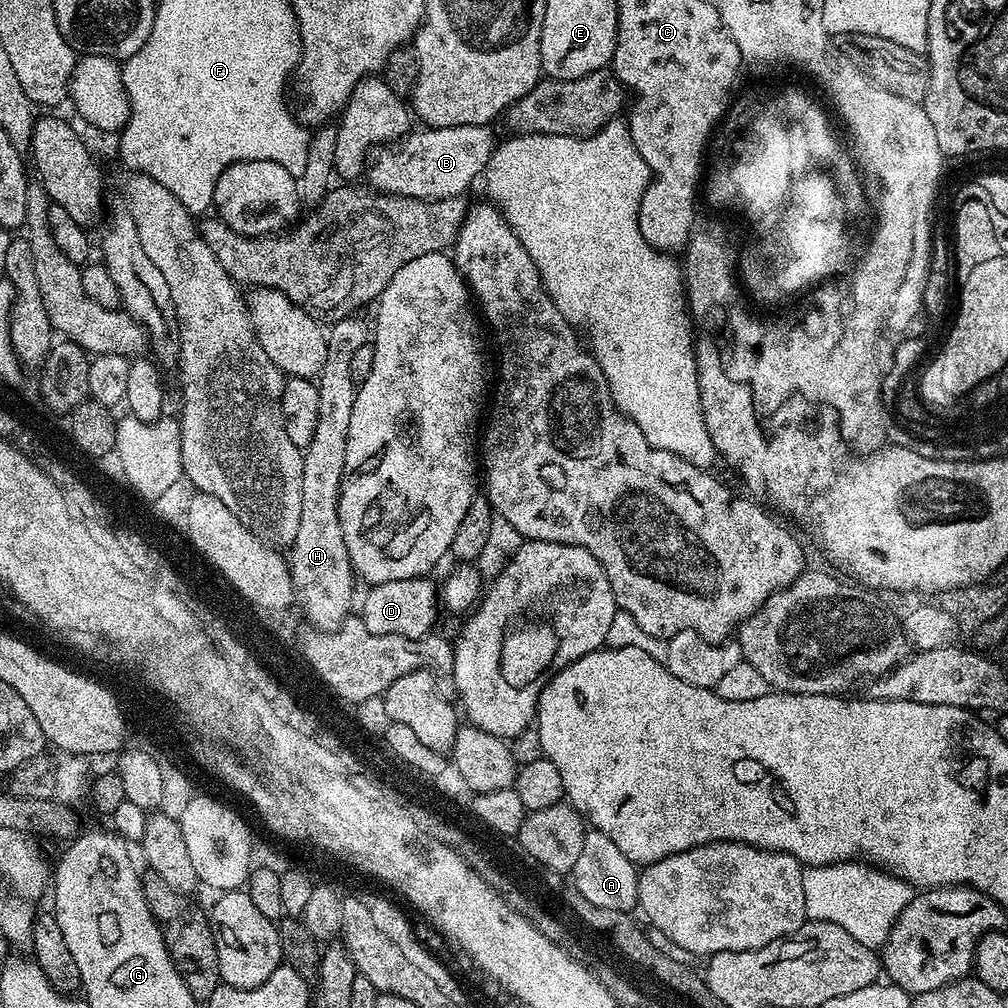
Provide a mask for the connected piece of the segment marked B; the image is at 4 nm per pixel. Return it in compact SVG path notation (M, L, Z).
M475 124L474 126L446 126L430 128L427 126L409 131L407 136L375 149L366 168L366 180L375 191L386 192L390 196L409 196L419 200L441 200L451 196L463 197L464 191L472 182L483 175L485 167L496 145L496 138L491 125Z

